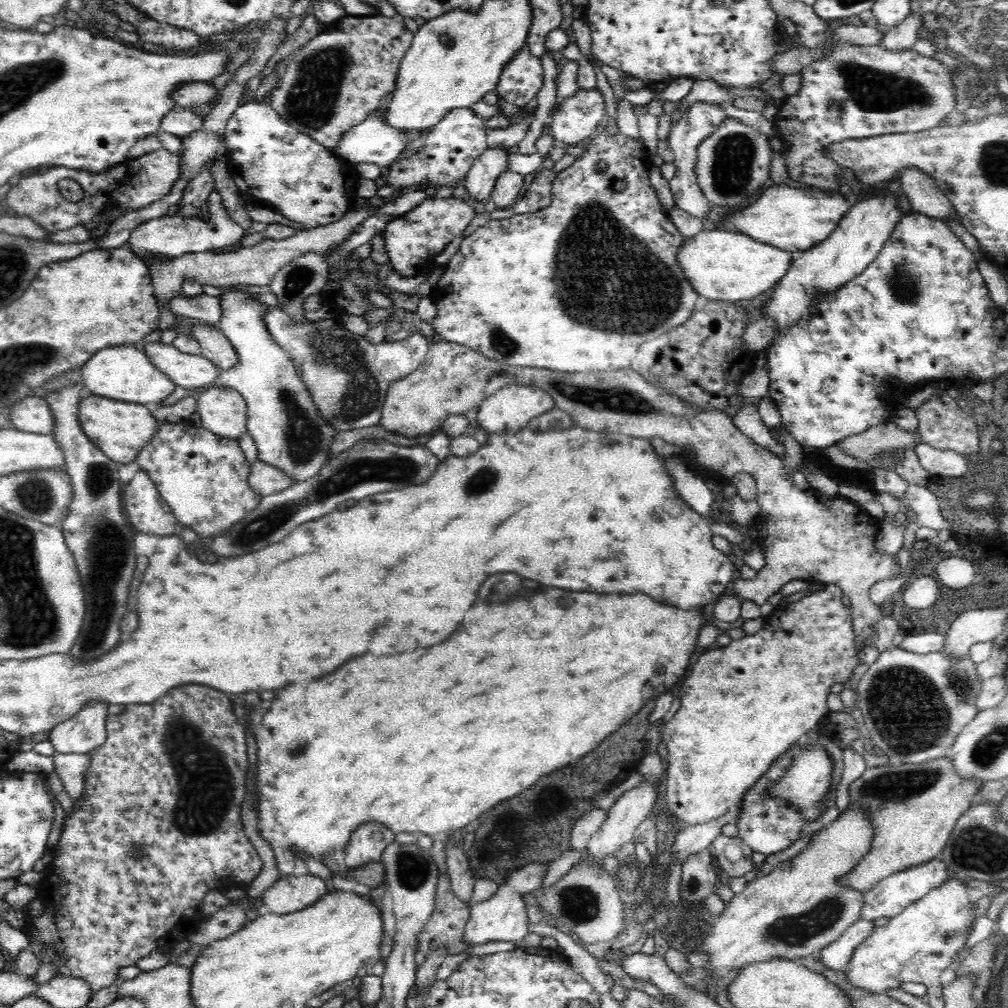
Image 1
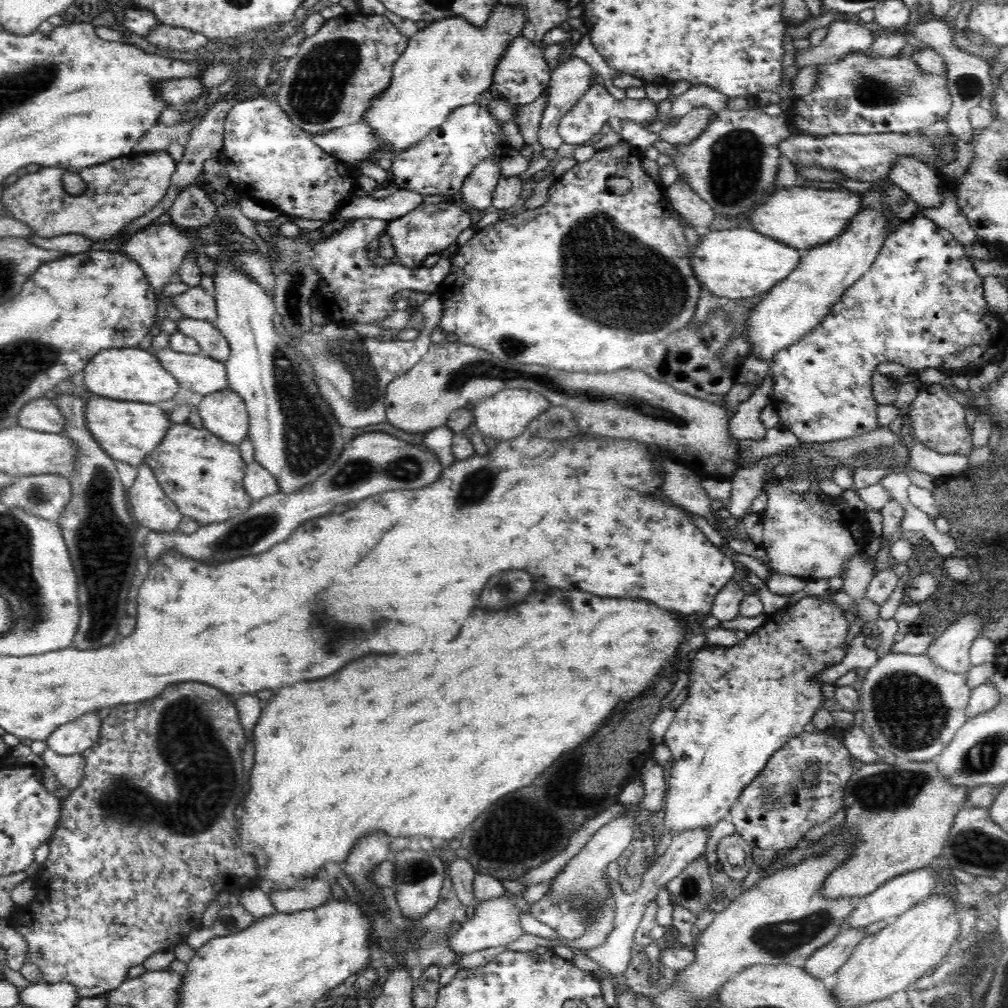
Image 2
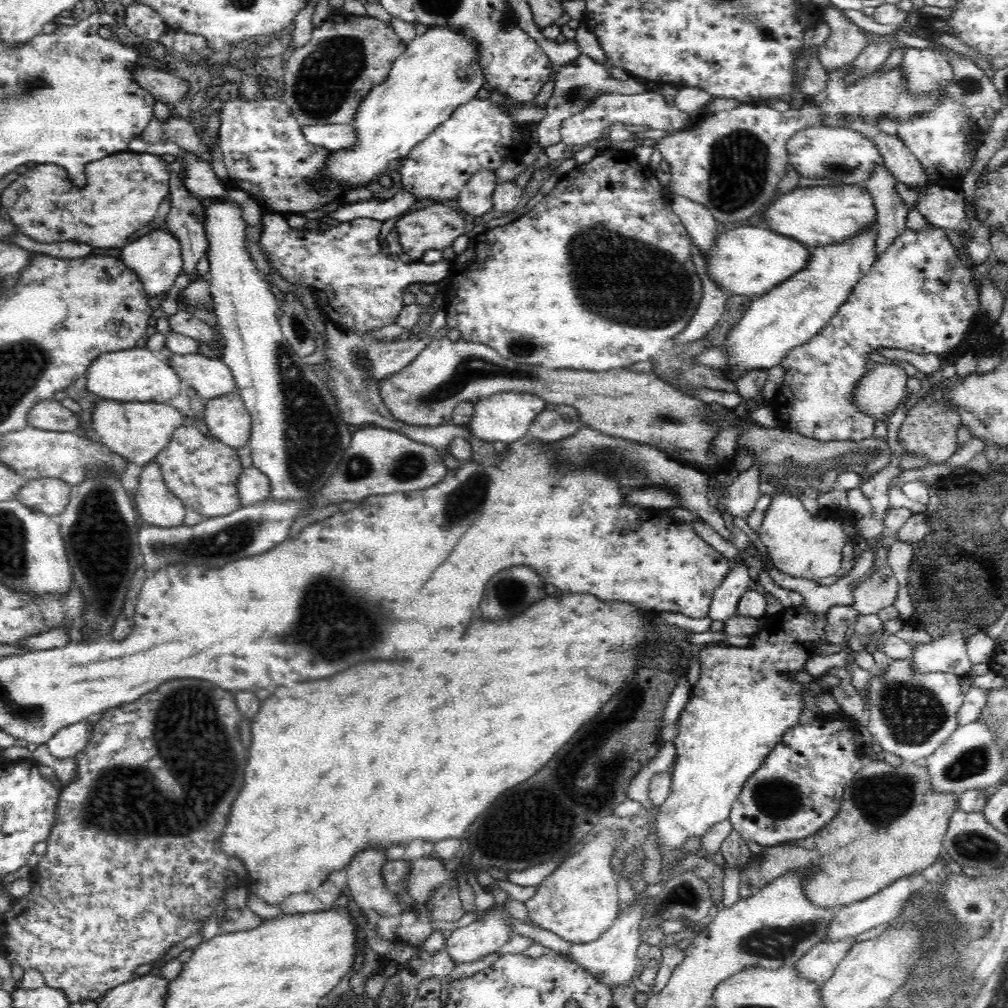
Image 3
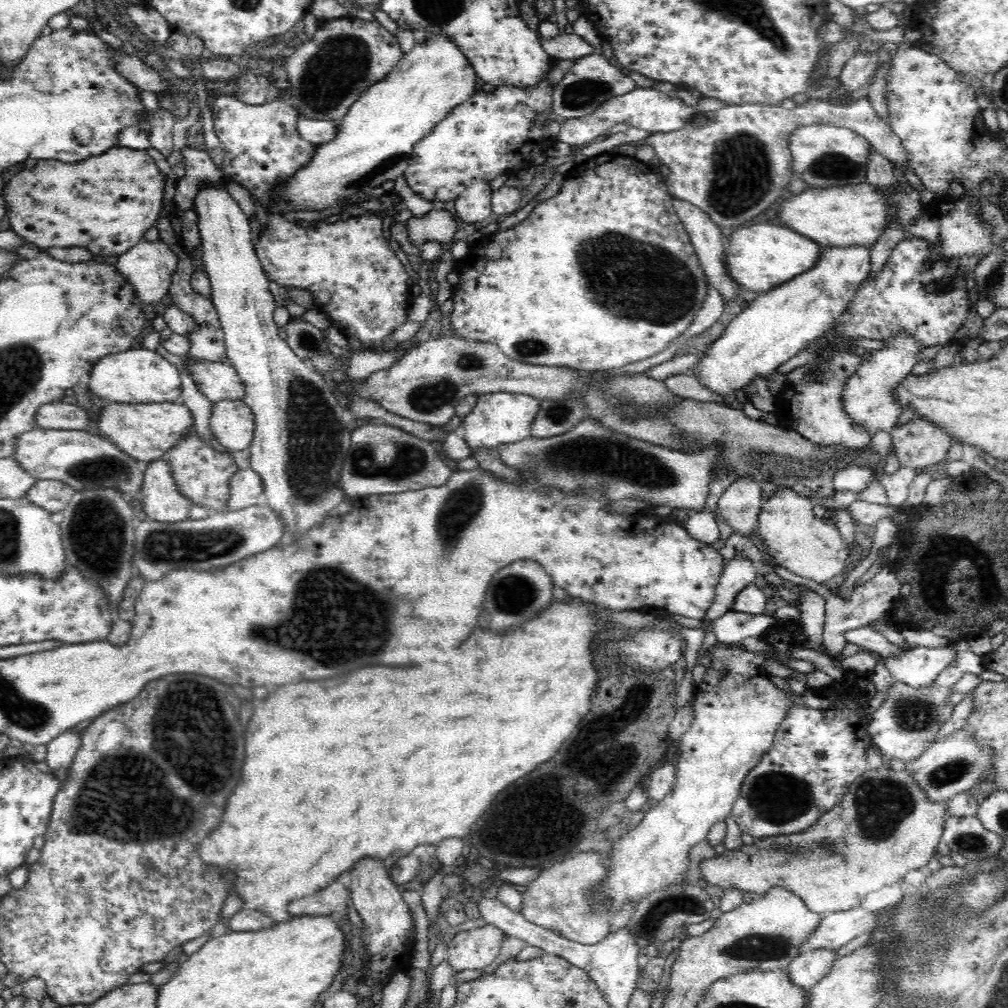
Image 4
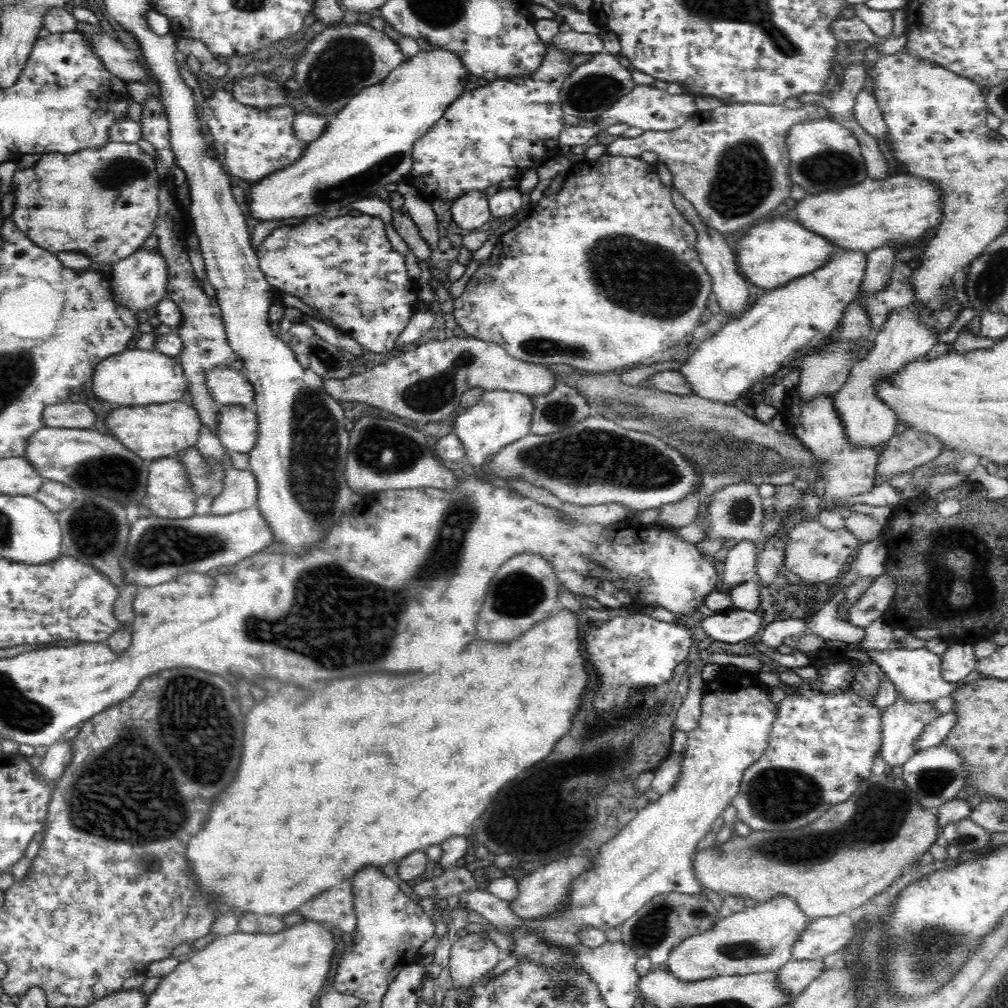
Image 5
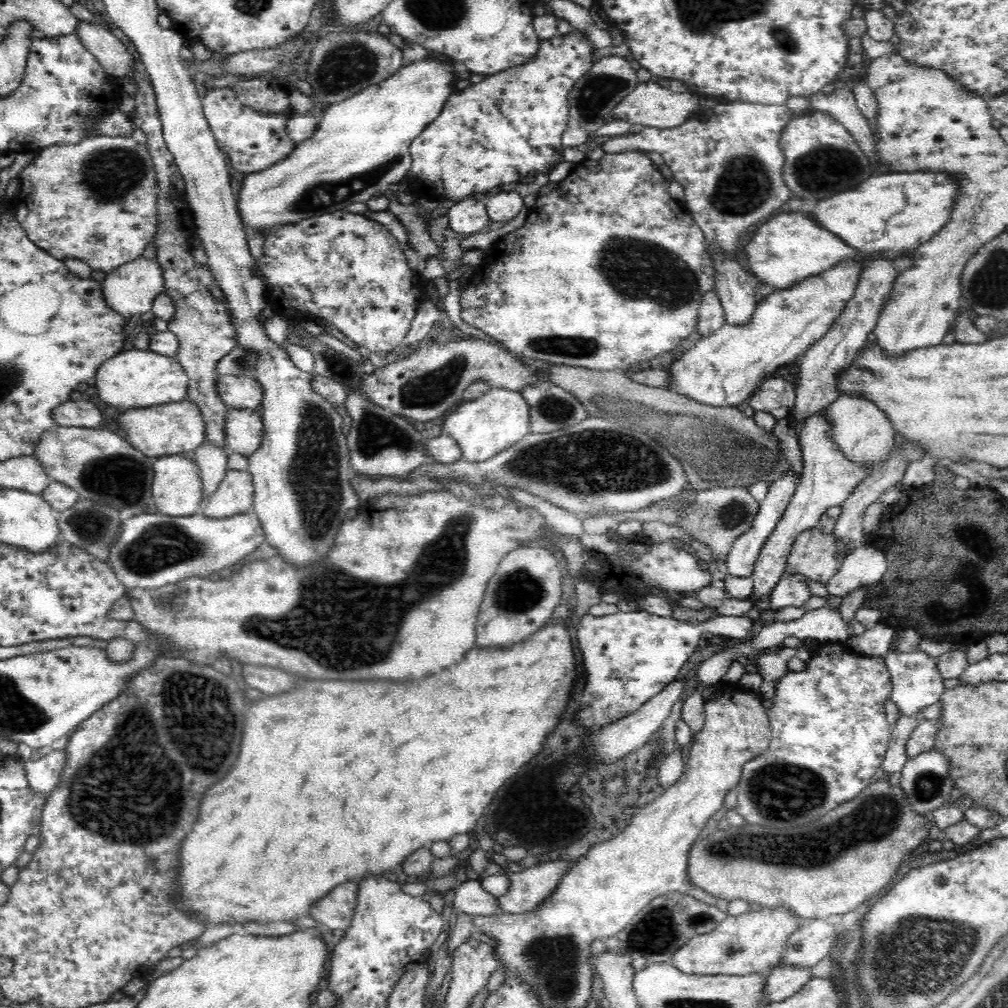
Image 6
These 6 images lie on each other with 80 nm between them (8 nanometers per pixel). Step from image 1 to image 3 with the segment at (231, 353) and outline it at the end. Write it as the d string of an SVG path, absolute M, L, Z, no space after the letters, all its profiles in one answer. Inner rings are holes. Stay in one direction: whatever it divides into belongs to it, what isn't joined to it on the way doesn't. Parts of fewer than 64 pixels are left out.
M178 310L175 314L170 315L167 320L171 326L172 332L189 336L202 344L206 343L206 345L215 347L219 343L219 338L222 337L203 320L200 320L199 317L186 311Z

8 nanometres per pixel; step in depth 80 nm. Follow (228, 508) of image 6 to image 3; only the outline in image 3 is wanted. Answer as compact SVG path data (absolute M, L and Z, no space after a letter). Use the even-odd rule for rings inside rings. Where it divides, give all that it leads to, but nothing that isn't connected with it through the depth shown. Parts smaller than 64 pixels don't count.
M255 466L242 471L236 486L242 507L268 499L271 489L270 479Z

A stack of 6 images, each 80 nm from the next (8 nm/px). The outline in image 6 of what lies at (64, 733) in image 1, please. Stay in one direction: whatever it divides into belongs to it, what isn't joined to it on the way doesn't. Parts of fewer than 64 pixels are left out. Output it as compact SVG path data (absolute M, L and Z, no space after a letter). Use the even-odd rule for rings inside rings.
M65 749L52 751L38 760L28 759L24 766L28 778L28 787L32 792L48 795L59 784L66 760Z

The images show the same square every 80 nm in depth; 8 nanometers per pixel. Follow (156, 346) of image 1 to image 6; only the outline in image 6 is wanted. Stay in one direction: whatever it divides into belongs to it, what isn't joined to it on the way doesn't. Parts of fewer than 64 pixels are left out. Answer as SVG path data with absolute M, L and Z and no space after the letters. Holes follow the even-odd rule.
M216 375L216 392L230 408L246 408L259 411L264 391L255 377Z

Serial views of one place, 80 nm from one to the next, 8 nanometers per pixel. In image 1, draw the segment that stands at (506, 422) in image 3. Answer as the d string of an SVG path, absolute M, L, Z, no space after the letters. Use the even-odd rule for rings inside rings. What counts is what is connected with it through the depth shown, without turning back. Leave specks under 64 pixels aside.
M510 384L510 386L500 388L498 392L494 392L480 404L476 413L477 426L488 434L517 434L519 430L526 429L532 418L543 412L548 412L554 407L552 397L543 390L538 390L529 384L528 386L525 384Z

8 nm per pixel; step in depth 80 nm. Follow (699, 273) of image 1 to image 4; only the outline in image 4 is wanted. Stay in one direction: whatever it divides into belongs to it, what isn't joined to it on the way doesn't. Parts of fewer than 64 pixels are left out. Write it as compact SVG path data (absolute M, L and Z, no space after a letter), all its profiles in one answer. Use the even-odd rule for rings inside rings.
M756 224L749 228L734 229L729 238L729 246L724 249L726 269L732 275L732 279L738 286L760 294L814 268L822 252L820 243L800 235L800 232L795 232L783 224Z

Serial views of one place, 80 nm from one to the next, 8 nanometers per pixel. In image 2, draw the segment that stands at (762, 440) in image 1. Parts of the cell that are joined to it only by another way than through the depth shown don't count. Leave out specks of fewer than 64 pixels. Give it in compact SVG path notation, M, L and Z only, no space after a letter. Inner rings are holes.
M768 374L761 385L753 390L748 400L738 405L735 415L729 420L728 430L734 439L760 441L766 436L766 427L760 421L760 411L773 401L774 377Z

